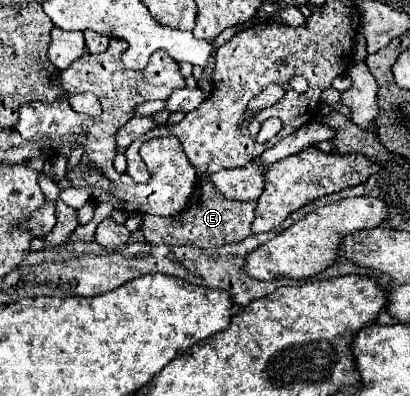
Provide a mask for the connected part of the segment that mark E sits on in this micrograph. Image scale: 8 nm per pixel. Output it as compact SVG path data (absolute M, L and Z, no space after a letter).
M204 173L198 177L196 189L188 199L188 205L178 213L178 217L156 217L156 215L142 215L140 231L150 245L192 245L198 249L222 247L228 243L240 243L242 239L252 235L252 221L254 221L256 201L232 201L226 199L210 181L210 175Z

